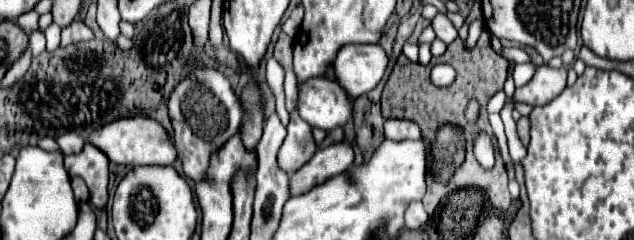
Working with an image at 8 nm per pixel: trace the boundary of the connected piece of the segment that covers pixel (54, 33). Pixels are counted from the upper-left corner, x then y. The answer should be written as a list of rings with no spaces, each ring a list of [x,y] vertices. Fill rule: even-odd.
[[[52,23],[46,31],[44,31],[44,35],[46,35],[46,41],[48,41],[48,51],[52,53],[52,51],[56,51],[58,47],[60,47],[60,27],[56,25],[56,23]]]

